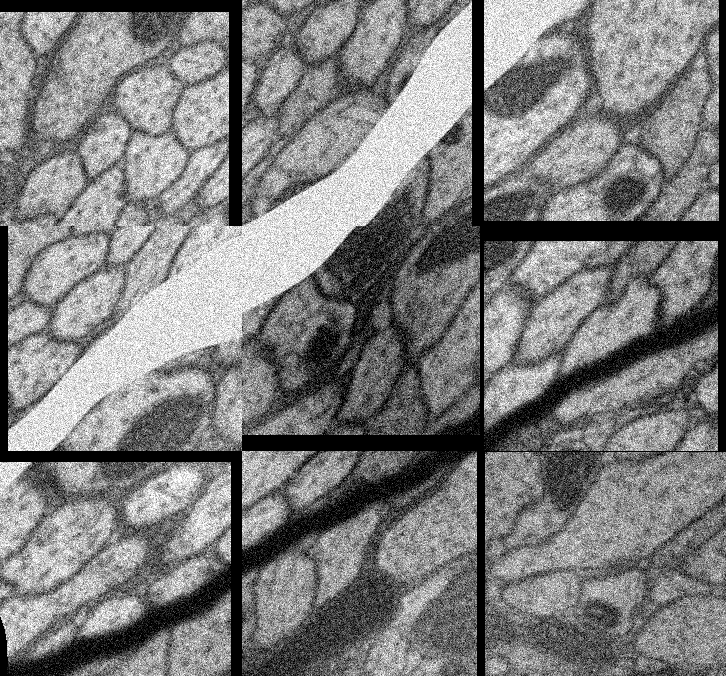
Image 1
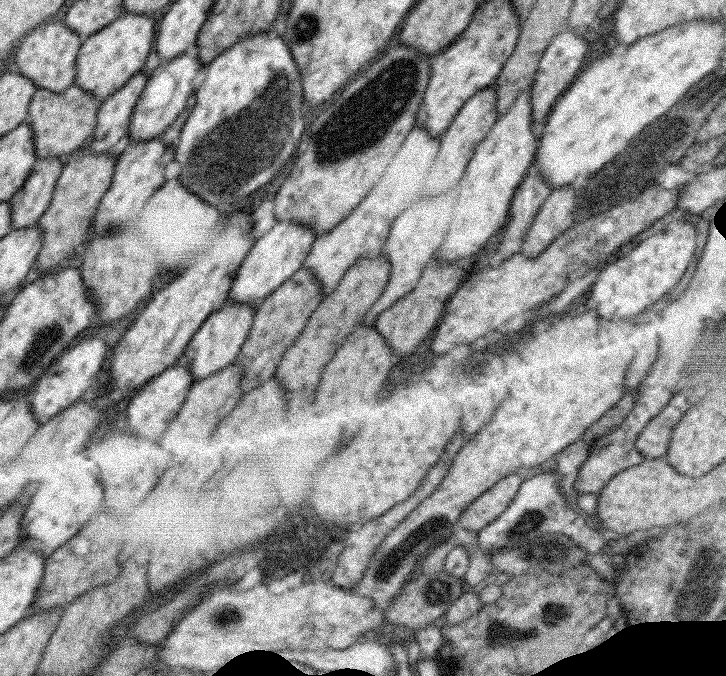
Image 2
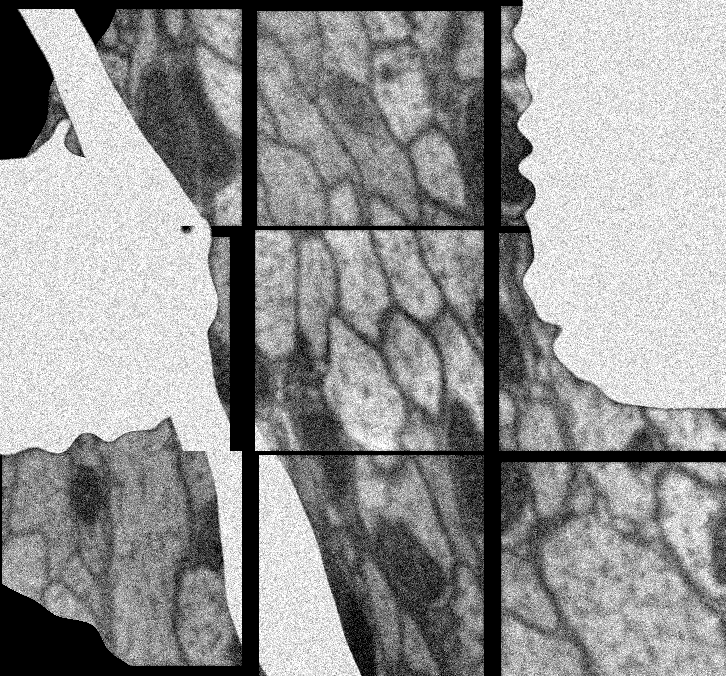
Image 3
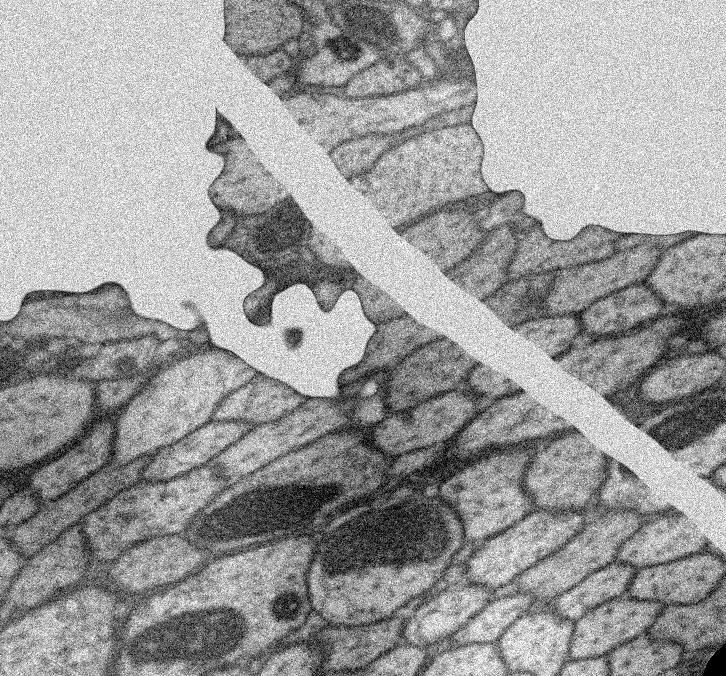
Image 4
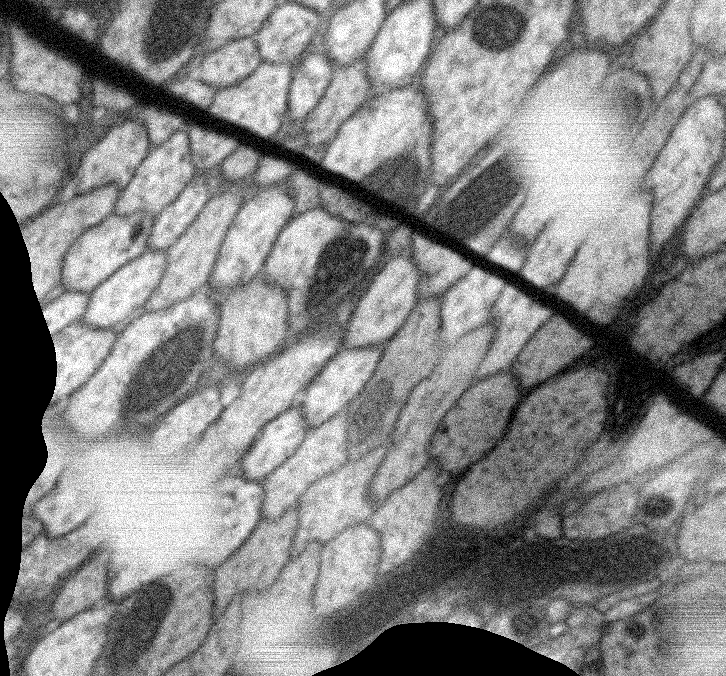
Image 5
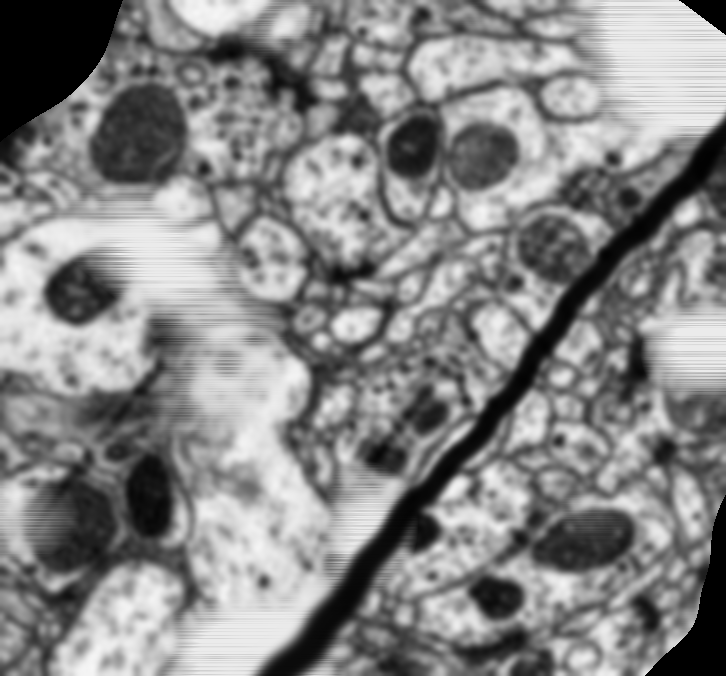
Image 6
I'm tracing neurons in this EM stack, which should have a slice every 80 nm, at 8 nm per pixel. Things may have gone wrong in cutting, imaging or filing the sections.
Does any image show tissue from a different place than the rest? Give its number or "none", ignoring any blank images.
6

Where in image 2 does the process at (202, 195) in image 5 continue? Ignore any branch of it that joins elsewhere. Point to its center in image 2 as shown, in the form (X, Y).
(28, 206)

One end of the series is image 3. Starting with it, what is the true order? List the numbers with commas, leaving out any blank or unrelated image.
3, 5, 1, 4, 2

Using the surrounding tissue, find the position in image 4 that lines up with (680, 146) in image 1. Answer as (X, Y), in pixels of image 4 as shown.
(65, 535)

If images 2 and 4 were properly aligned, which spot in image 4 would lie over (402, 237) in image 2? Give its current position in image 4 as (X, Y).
(263, 413)

